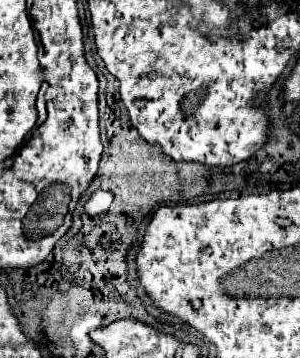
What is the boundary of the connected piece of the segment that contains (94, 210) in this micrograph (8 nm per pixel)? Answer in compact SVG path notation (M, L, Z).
M95 190L87 202L85 202L85 212L89 216L97 216L108 211L114 195L112 192Z

